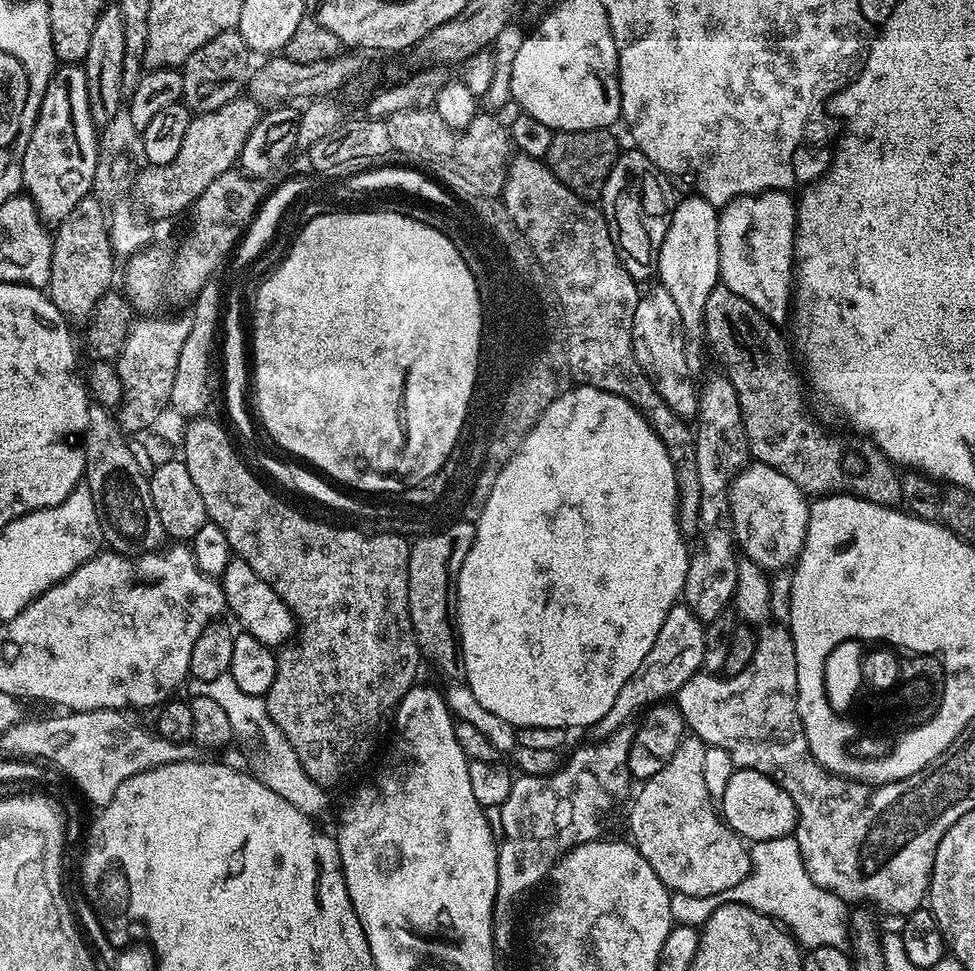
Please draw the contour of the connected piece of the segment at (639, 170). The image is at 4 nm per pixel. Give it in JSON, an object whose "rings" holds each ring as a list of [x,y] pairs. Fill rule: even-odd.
{"rings":[[[639,150],[631,151],[621,151],[616,165],[610,170],[610,178],[606,178],[602,211],[608,219],[608,228],[612,232],[612,239],[616,241],[622,266],[626,266],[637,282],[644,282],[657,275],[659,251],[666,238],[672,212],[676,209],[678,194],[673,181],[662,170],[658,170],[658,166],[654,166],[646,154]]]}

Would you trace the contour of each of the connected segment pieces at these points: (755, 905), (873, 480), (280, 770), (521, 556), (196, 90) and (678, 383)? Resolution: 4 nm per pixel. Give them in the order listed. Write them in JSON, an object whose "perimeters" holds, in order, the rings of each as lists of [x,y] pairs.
{"perimeters":[[[[795,835],[774,838],[770,841],[758,841],[750,848],[753,869],[748,877],[738,886],[713,896],[691,896],[690,894],[675,893],[670,902],[673,921],[677,925],[703,926],[723,904],[745,904],[762,914],[766,914],[766,906],[778,906],[778,882],[786,882],[786,878],[796,878],[798,870],[804,869],[800,847]]],[[[723,286],[715,288],[706,301],[704,330],[711,351],[713,348],[725,364],[725,368],[722,368],[723,375],[727,376],[738,394],[738,406],[742,410],[742,426],[746,430],[748,451],[759,463],[774,466],[774,470],[786,474],[786,478],[790,478],[790,482],[794,482],[794,486],[801,488],[805,494],[815,494],[817,497],[847,494],[889,506],[899,505],[903,501],[897,465],[893,464],[886,454],[882,454],[880,448],[871,442],[864,442],[861,448],[844,448],[842,437],[827,432],[808,413],[808,404],[804,401],[806,380],[797,361],[796,364],[792,361],[793,349],[790,344],[788,349],[788,344],[780,333],[781,329],[771,320],[767,320],[754,306],[750,306],[746,298],[738,298],[734,290]]],[[[230,675],[204,682],[202,692],[226,710],[230,726],[237,737],[245,736],[248,740],[257,740],[268,751],[257,754],[252,762],[252,768],[250,767],[251,775],[261,780],[270,790],[274,790],[274,794],[286,798],[286,802],[290,802],[290,806],[294,806],[302,814],[310,818],[327,814],[329,793],[314,783],[310,774],[304,772],[302,762],[298,762],[298,754],[294,754],[294,746],[286,742],[286,734],[282,734],[274,718],[270,718],[268,701],[265,697],[246,694],[246,690],[242,690]]],[[[594,391],[573,392],[572,395],[564,396],[563,400],[549,408],[548,415],[544,416],[541,424],[529,430],[521,448],[506,462],[498,474],[498,478],[493,482],[488,501],[478,514],[475,525],[476,541],[474,546],[470,546],[470,554],[466,554],[466,562],[462,562],[462,570],[458,574],[458,582],[456,583],[456,602],[454,605],[454,623],[458,629],[460,654],[464,657],[463,679],[466,681],[467,688],[472,691],[474,698],[478,698],[478,702],[482,702],[482,706],[486,706],[486,710],[490,710],[490,714],[498,714],[498,718],[510,722],[517,730],[522,728],[591,729],[592,725],[597,724],[602,718],[602,714],[606,714],[606,710],[610,710],[610,706],[614,706],[614,698],[618,698],[618,690],[622,690],[622,686],[626,686],[626,682],[630,682],[633,674],[640,671],[642,662],[646,662],[646,654],[650,654],[650,648],[654,646],[658,632],[662,630],[662,624],[666,622],[666,616],[683,597],[686,586],[690,551],[688,552],[687,542],[680,540],[682,529],[678,507],[678,489],[676,487],[676,467],[666,450],[666,446],[662,446],[662,438],[658,438],[656,431],[648,425],[647,418],[626,398],[618,400],[614,396],[606,396],[604,393]]],[[[237,29],[222,31],[210,38],[204,46],[194,50],[180,68],[183,74],[182,100],[185,107],[190,112],[199,114],[216,110],[237,99],[250,74],[249,58],[252,58],[251,53]]],[[[654,286],[641,295],[632,319],[632,345],[636,361],[658,394],[662,394],[666,404],[679,416],[695,417],[700,411],[698,384],[695,384],[697,381],[686,366],[682,319],[678,314],[677,303],[665,288]]]]}

